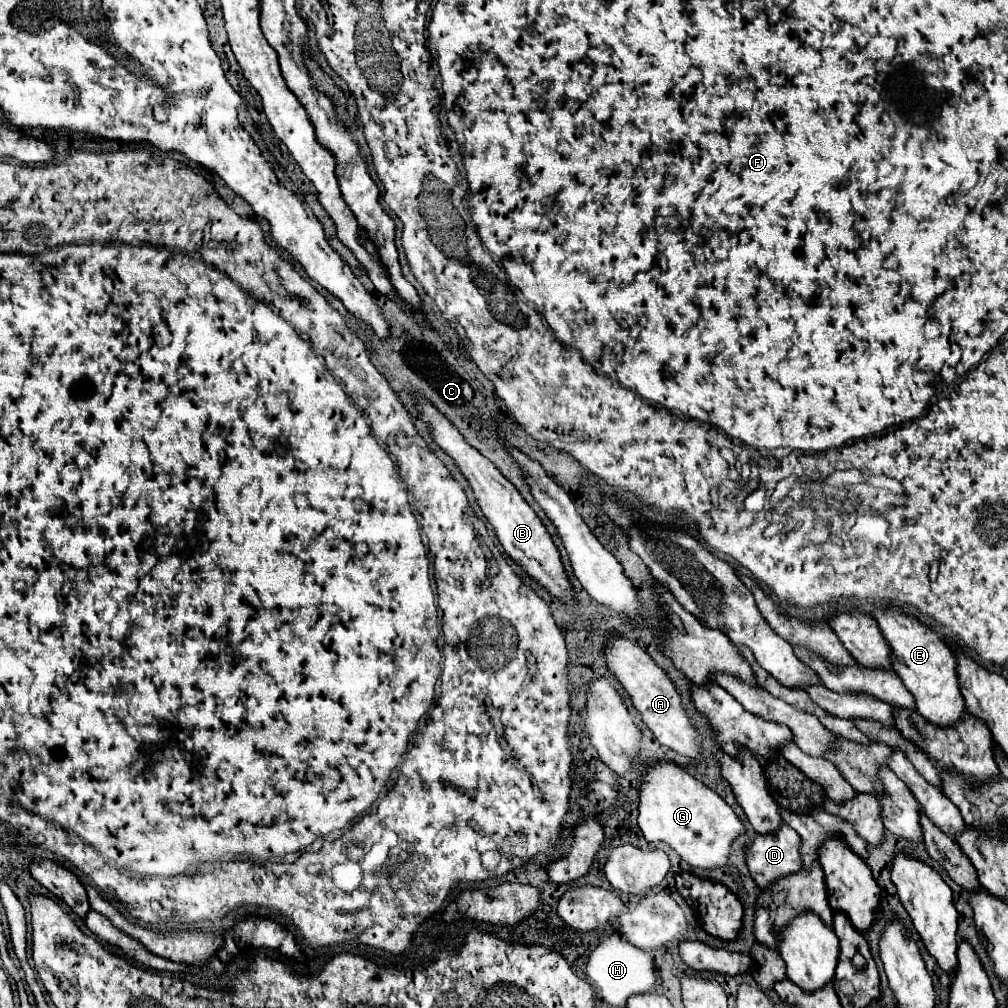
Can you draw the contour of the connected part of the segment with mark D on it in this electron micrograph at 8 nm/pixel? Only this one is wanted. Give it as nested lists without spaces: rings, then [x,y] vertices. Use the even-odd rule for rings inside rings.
[[[789,825],[779,833],[757,835],[747,849],[747,867],[763,891],[767,891],[777,879],[803,869],[799,847],[801,839]]]

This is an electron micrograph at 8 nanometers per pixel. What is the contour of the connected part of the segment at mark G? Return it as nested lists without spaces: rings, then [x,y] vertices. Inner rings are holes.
[[[657,763],[643,775],[637,823],[649,843],[663,841],[675,849],[685,863],[705,871],[725,867],[729,863],[731,845],[745,835],[745,825],[733,809],[715,791],[673,763]]]

